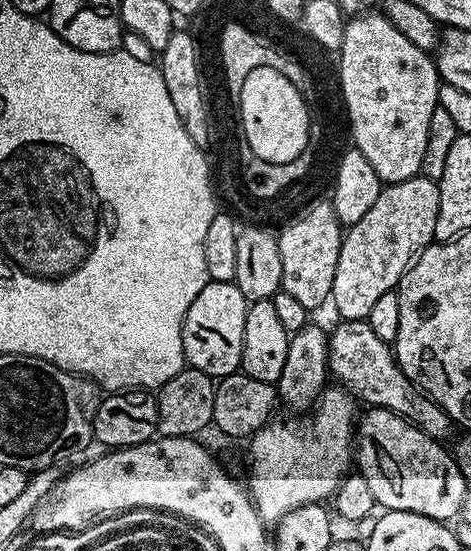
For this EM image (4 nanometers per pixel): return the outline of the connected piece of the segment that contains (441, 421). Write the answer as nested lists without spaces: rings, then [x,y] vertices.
[[[341,321],[340,327],[331,331],[328,340],[328,372],[333,379],[337,378],[339,385],[347,390],[353,398],[361,403],[369,402],[372,406],[381,406],[381,411],[388,411],[397,414],[407,422],[413,422],[427,438],[444,440],[450,427],[448,413],[427,394],[421,392],[411,380],[402,372],[402,368],[396,363],[396,356],[393,347],[387,342],[378,340],[374,332],[370,329],[368,321],[363,322],[346,322]]]

